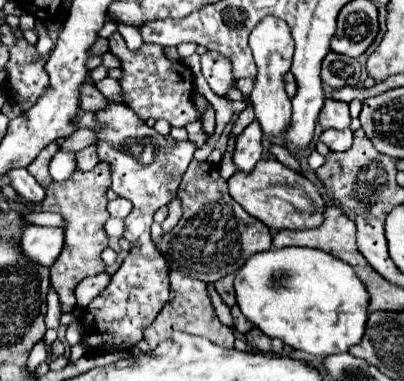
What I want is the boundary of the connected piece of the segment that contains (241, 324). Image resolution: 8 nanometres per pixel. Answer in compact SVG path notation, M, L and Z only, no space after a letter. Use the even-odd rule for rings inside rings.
M238 305L232 307L232 317L234 317L234 329L240 331L240 333L248 333L248 331L254 327L254 325L242 315L242 311L240 311Z

